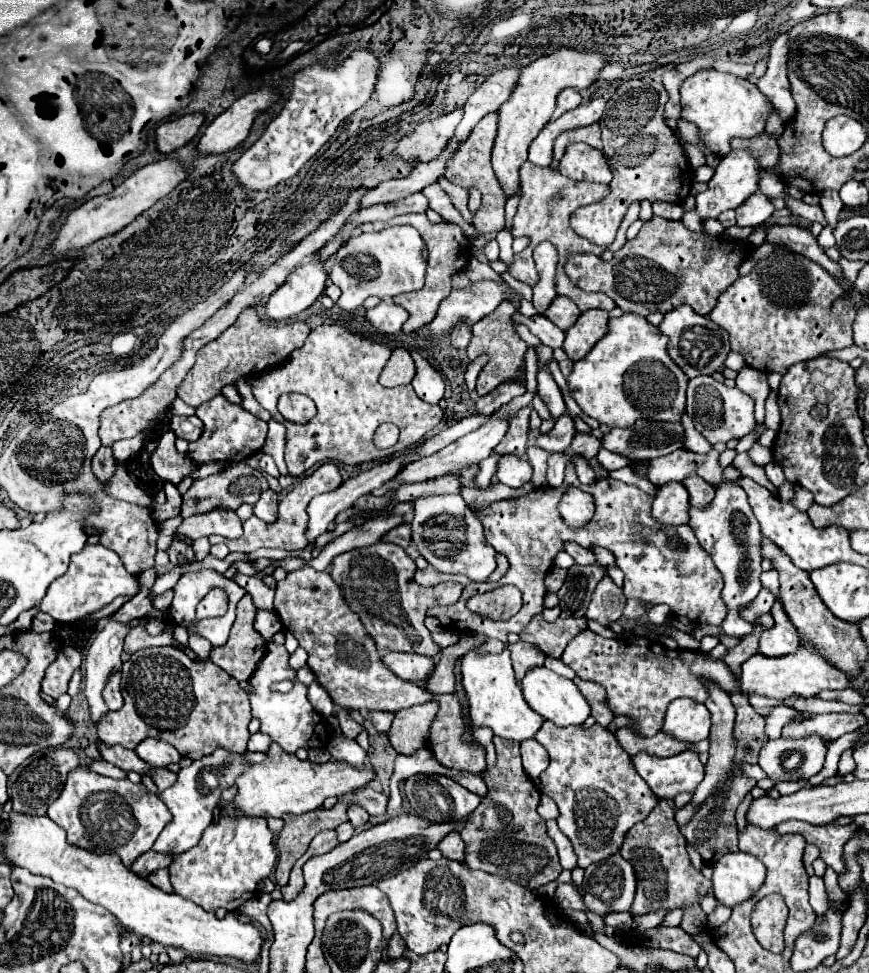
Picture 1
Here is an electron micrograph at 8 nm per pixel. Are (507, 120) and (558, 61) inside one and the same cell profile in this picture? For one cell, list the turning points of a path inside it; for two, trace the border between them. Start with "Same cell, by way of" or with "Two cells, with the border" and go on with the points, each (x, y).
Same cell, by way of (539, 94)

